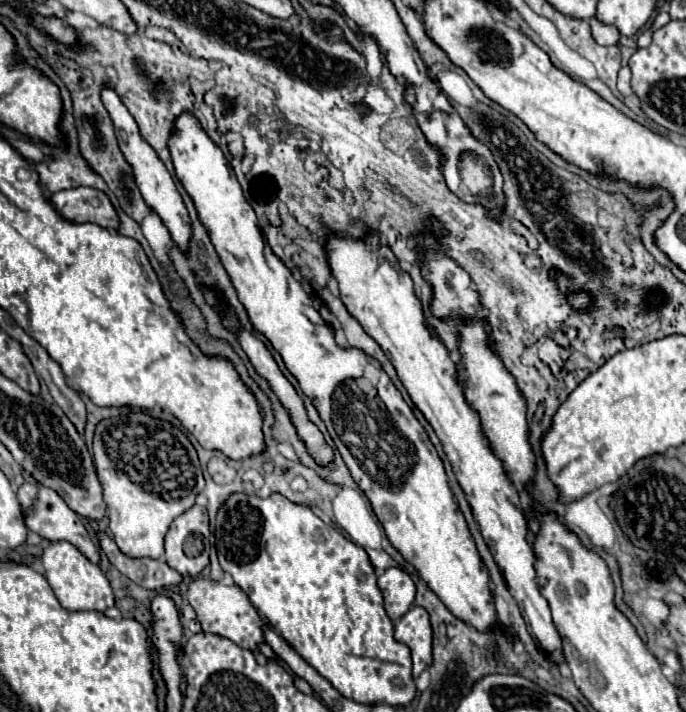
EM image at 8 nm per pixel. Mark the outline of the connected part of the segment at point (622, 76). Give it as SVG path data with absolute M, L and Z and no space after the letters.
M622 67L620 69L620 73L618 73L618 91L622 93L622 95L634 95L632 93L632 87L630 87L630 69L628 67Z

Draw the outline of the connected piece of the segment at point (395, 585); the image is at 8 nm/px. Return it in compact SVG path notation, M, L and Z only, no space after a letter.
M392 567L378 577L378 587L384 595L386 613L390 621L396 623L414 605L414 595L416 595L414 581L400 567Z

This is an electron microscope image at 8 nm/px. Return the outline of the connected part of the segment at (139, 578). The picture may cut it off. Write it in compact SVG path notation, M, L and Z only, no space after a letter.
M98 533L98 539L100 539L102 551L108 555L110 563L116 565L116 569L120 573L124 573L128 579L132 579L140 587L146 587L146 589L172 587L172 585L182 581L180 573L176 573L172 567L168 567L166 561L150 559L150 557L134 559L134 557L124 555L108 535Z

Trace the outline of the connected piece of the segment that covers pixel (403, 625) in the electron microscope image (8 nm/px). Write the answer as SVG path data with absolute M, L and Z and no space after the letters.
M414 605L394 627L394 639L404 643L412 655L412 677L416 679L432 663L432 627L428 611Z

